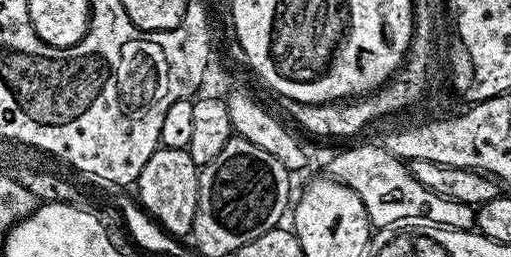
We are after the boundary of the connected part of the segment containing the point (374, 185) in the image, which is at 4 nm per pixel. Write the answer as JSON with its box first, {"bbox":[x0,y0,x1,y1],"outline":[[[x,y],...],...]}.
{"bbox":[326,144,476,229],"outline":[[[382,144],[355,145],[352,149],[341,150],[328,163],[326,176],[332,181],[340,181],[361,199],[372,226],[401,225],[422,219],[428,225],[444,225],[447,229],[476,228],[476,210],[472,206],[429,191],[425,183],[411,174],[408,162],[400,161]]]}

